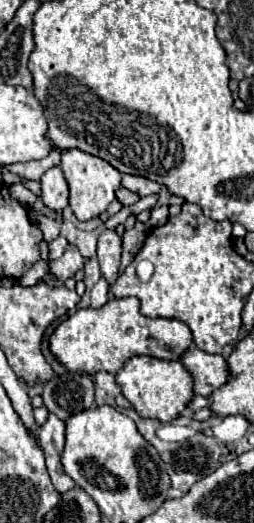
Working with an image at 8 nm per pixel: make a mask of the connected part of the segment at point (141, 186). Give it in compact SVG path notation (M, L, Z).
M124 174L122 176L122 186L140 194L140 196L148 196L148 194L156 194L160 192L160 184L158 182L152 182L148 178L140 178L140 176L132 176L132 174Z

